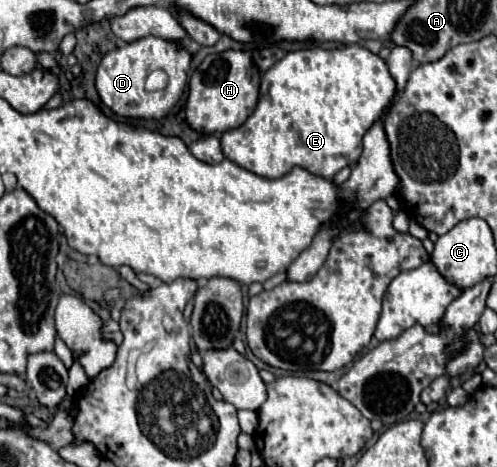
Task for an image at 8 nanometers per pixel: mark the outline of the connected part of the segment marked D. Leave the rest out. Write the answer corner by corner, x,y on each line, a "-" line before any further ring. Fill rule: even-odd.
143,37
139,41
133,41
133,43
127,43
123,47
109,51
101,59
97,73
95,73
95,87
97,87
101,103
119,117
163,119
173,109
173,105
179,101
179,97
183,95
189,63
191,63
191,55
187,51
177,49
177,45
173,45
171,41
161,41
159,37
-
155,69
167,71
169,85
161,93
147,93
145,77

